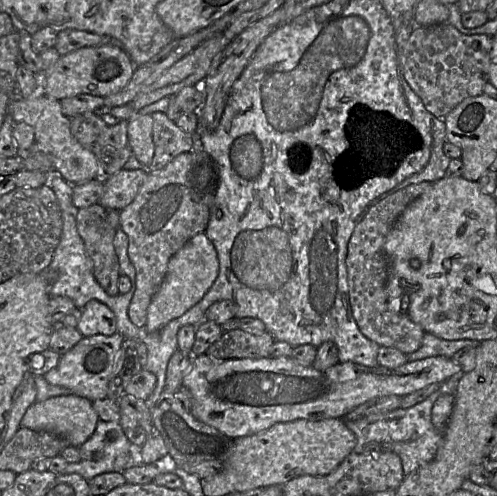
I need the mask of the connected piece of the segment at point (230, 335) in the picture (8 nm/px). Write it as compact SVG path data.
M240 329L225 332L206 351L215 359L260 359L270 357L274 338L266 331L253 335Z

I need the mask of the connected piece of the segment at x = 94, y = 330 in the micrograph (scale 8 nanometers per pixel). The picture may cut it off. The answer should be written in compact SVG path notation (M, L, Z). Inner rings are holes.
M92 299L82 309L77 329L83 337L97 334L111 336L117 332L114 313L102 302Z

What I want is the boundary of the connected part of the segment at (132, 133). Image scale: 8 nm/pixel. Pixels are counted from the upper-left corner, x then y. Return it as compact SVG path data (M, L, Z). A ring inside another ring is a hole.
M137 113L129 119L127 134L133 155L144 168L148 167L154 156L152 115Z

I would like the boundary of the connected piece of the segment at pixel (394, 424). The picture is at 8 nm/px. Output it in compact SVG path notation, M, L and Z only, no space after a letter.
M452 377L442 382L437 391L409 408L399 407L389 412L370 414L358 420L345 420L345 425L356 436L356 445L353 451L356 453L371 450L392 451L401 459L404 476L431 461L438 451L443 433L437 430L431 422L432 406L441 395L455 396L458 377Z

